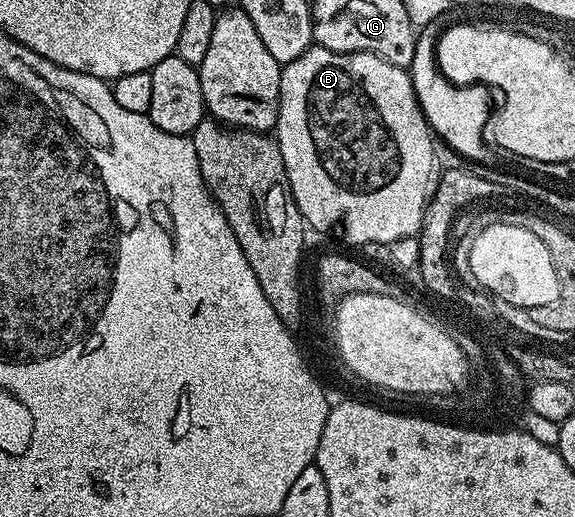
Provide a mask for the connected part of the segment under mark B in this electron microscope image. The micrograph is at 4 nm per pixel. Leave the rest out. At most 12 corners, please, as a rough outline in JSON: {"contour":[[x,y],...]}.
{"contour":[[282,65],[273,135],[308,225],[419,235],[440,169],[415,80]]}

